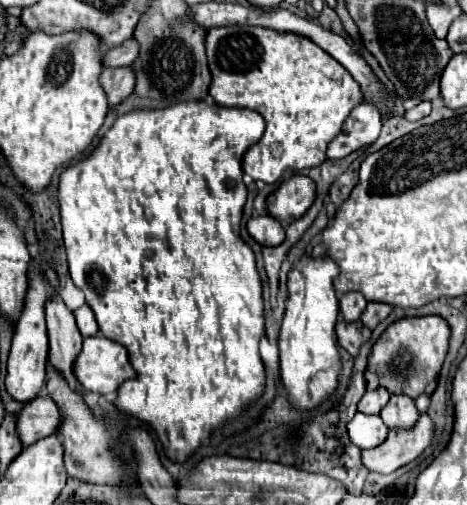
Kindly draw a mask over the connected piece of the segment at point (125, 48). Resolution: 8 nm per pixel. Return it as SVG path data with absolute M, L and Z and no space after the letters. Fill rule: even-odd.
M132 37L128 41L124 41L122 45L110 49L106 55L104 55L104 67L124 67L124 65L130 65L134 63L134 59L138 57L138 41Z

